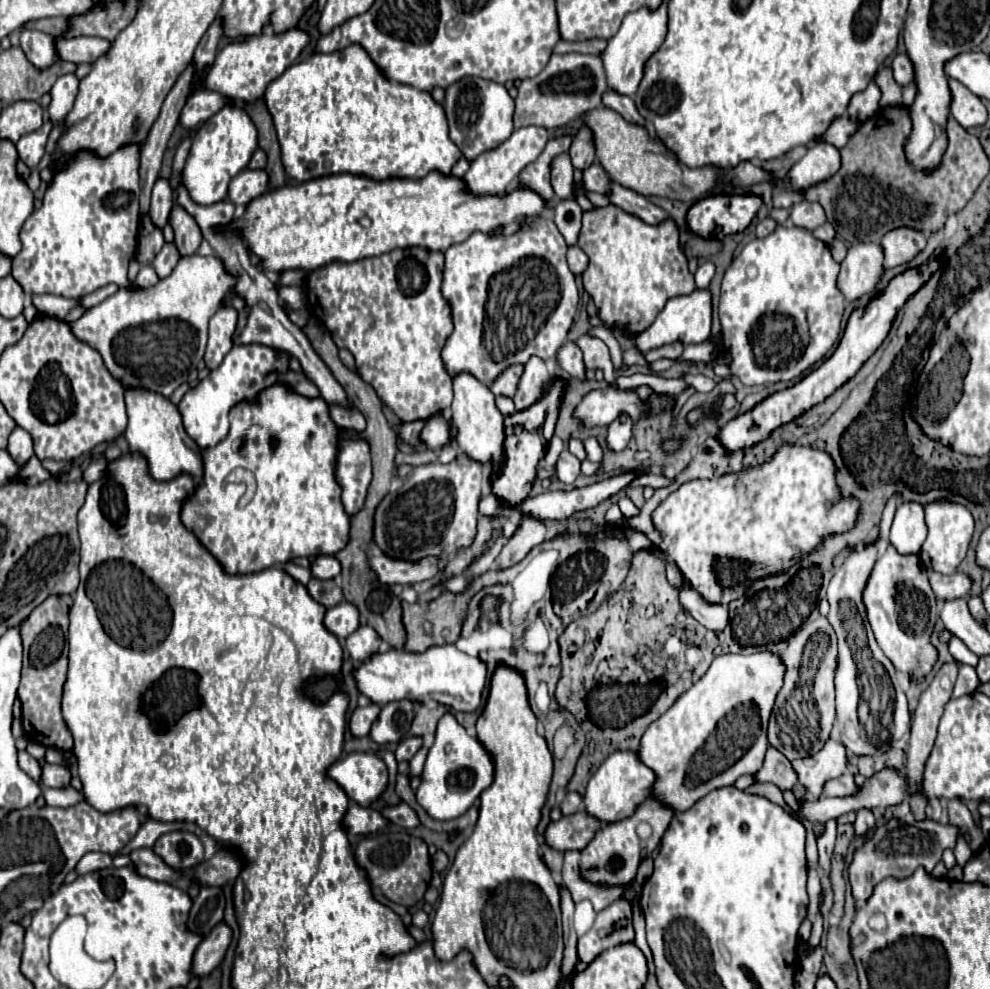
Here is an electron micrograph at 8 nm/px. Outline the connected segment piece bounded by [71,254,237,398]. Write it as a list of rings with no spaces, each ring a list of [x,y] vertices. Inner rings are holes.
[[[183,256],[177,268],[163,280],[159,280],[155,286],[137,290],[137,288],[119,288],[113,296],[109,296],[105,302],[89,308],[77,322],[71,324],[73,334],[99,350],[103,356],[103,362],[107,370],[117,378],[123,386],[139,386],[153,392],[159,392],[163,396],[171,396],[175,388],[179,388],[187,376],[189,368],[193,364],[199,364],[205,352],[207,344],[207,322],[217,312],[217,306],[221,304],[223,296],[235,288],[237,274],[229,274],[223,268],[221,258],[217,256]]]

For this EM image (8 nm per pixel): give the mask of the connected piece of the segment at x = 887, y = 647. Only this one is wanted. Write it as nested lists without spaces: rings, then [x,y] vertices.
[[[887,546],[883,554],[885,556],[879,556],[875,562],[867,588],[863,590],[867,620],[877,644],[881,644],[883,654],[895,664],[895,668],[923,680],[937,660],[937,652],[929,642],[937,618],[937,598],[931,590],[927,572],[921,570],[915,554],[899,554],[895,546]]]

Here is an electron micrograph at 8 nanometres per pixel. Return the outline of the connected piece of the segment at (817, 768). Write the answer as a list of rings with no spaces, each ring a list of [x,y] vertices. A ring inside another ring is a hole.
[[[829,736],[827,742],[823,744],[823,748],[815,756],[793,760],[793,768],[797,770],[799,782],[815,798],[819,798],[823,784],[845,772],[845,768],[847,768],[847,750],[841,742],[837,742]]]

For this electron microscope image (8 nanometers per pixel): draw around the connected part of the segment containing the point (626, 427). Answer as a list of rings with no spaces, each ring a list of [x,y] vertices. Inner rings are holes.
[[[627,414],[617,416],[611,424],[609,424],[609,432],[607,432],[607,446],[615,452],[623,450],[629,440],[631,440],[631,428],[633,428],[633,420]]]

